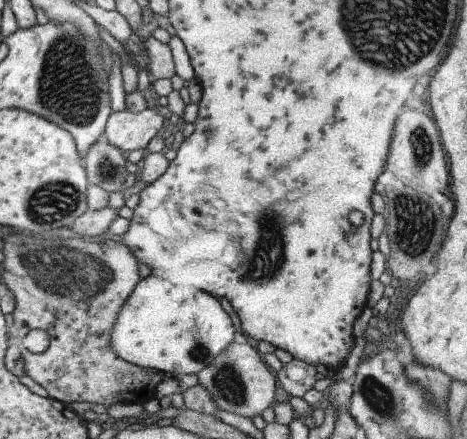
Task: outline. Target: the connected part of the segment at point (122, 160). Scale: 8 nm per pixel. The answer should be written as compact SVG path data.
M105 132L85 154L86 179L107 194L123 189L124 178L131 171L126 153L105 140Z

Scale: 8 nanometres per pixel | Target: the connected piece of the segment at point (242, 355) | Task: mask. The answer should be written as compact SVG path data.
M231 342L196 374L198 383L211 394L216 410L250 417L275 402L275 373L255 352L252 343Z

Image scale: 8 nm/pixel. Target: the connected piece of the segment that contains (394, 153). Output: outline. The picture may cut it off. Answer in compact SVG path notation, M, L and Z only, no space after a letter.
M405 110L399 114L393 138L389 144L389 154L385 158L385 170L381 170L381 178L377 178L385 190L411 188L417 192L443 192L447 188L447 168L443 158L443 148L439 144L439 134L435 130L433 120L417 110Z

